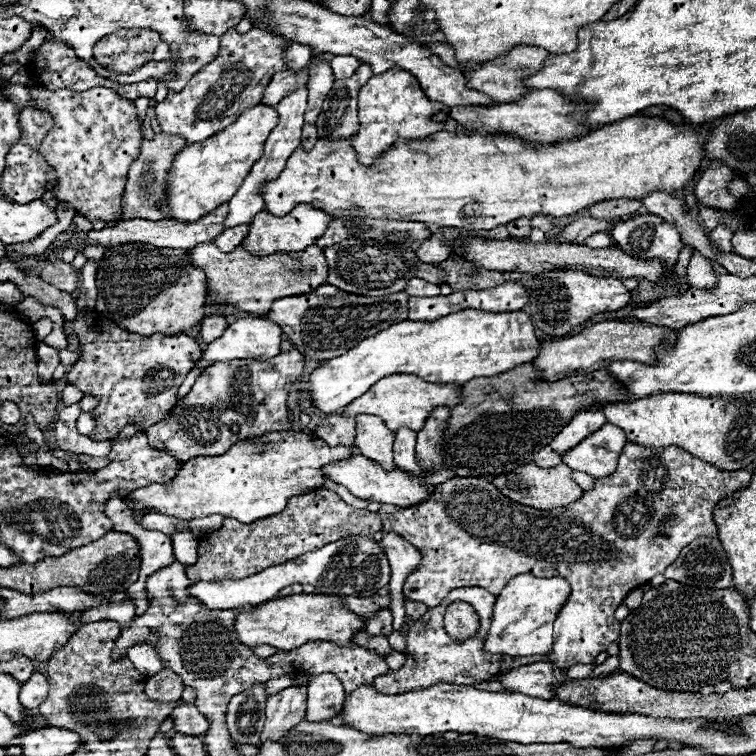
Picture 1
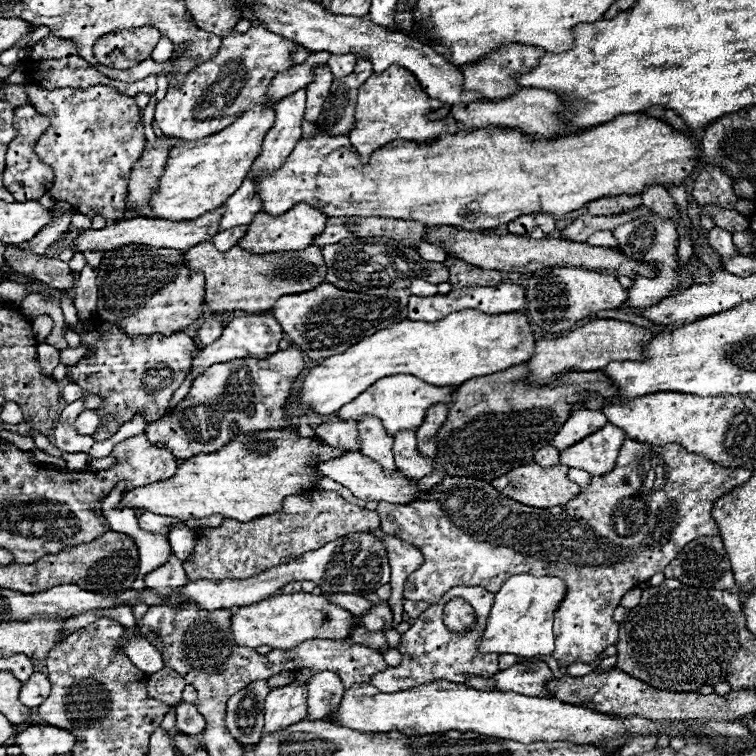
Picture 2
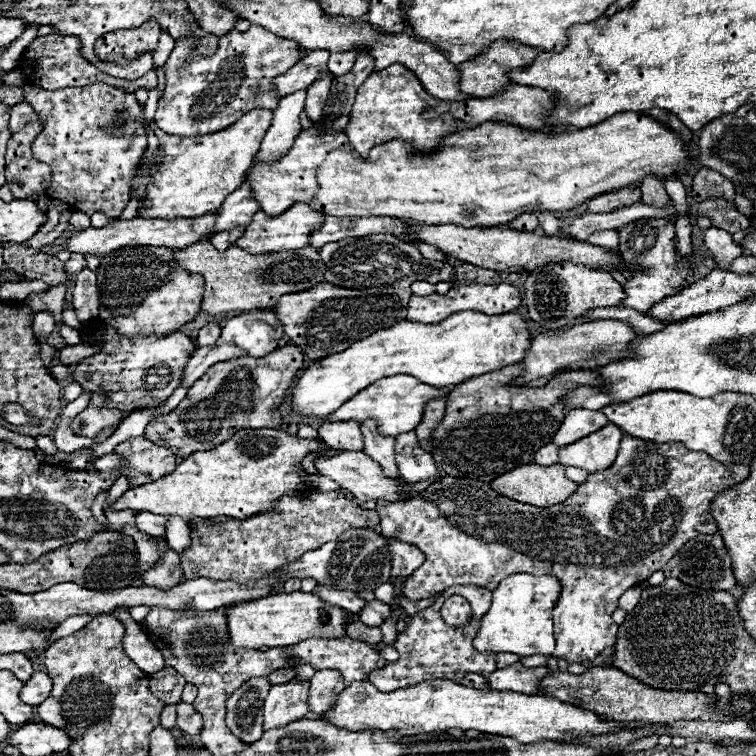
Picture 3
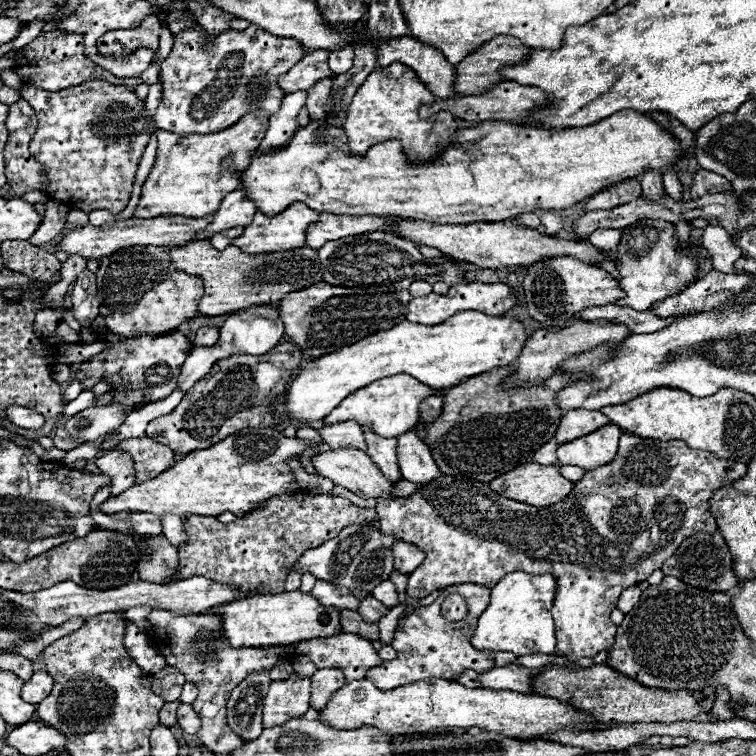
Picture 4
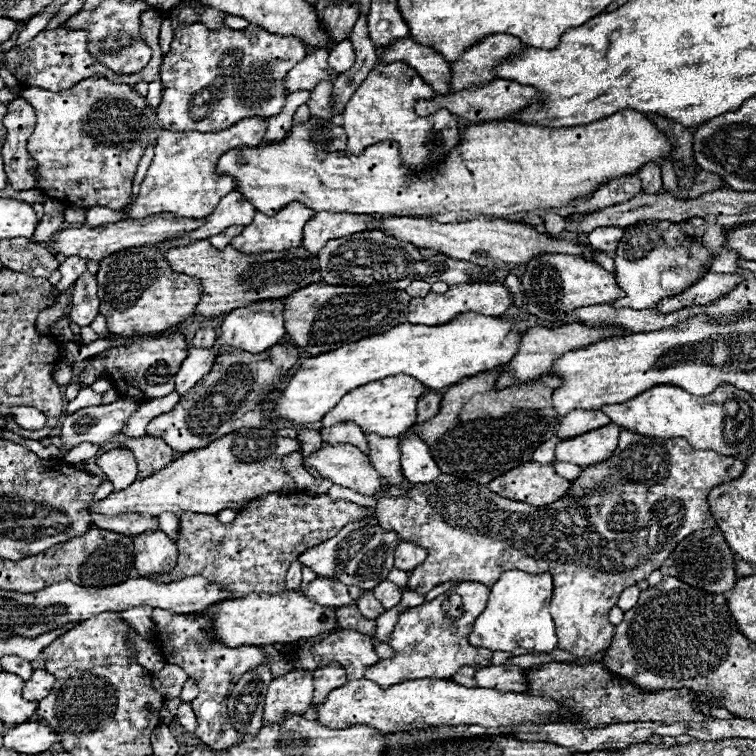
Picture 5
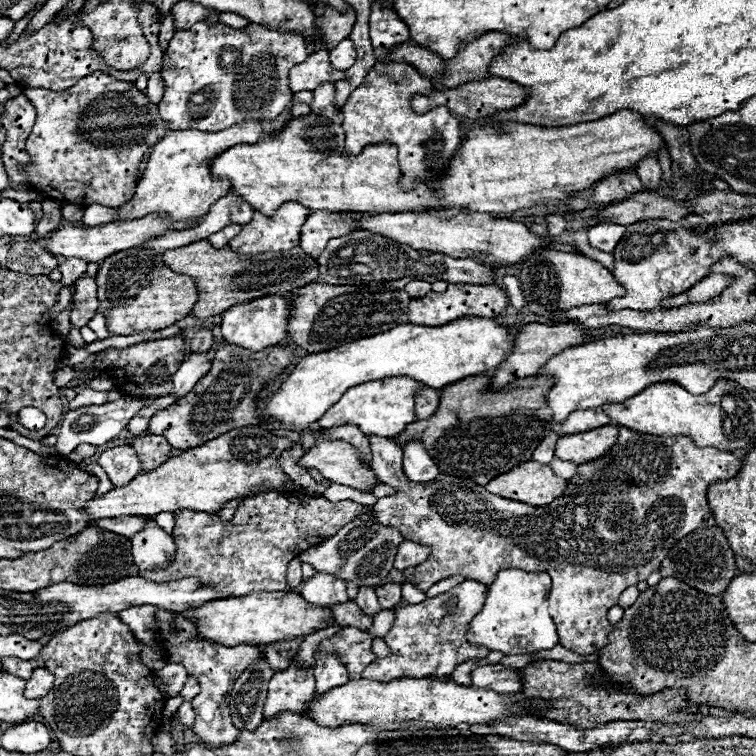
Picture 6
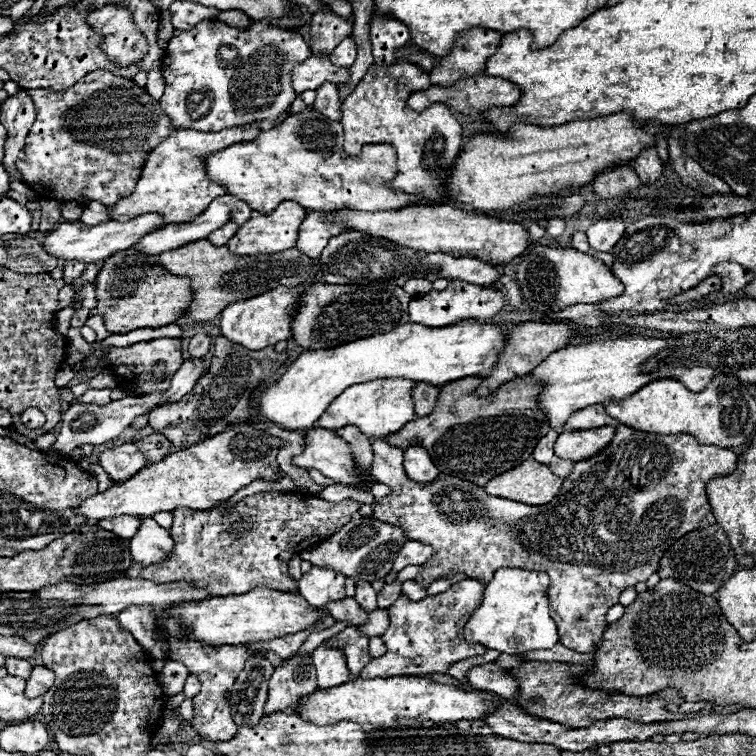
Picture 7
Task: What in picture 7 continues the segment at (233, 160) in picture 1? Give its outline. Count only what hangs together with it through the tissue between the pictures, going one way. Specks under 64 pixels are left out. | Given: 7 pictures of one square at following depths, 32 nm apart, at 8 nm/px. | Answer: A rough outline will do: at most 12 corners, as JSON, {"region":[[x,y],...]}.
{"region":[[260,124],[174,130],[110,220],[188,222],[226,194],[202,158],[252,140]]}

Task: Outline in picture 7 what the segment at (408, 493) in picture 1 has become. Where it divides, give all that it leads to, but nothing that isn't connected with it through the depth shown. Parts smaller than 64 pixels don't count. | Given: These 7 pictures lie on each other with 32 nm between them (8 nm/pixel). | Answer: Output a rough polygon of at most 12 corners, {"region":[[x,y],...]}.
{"region":[[328,428],[308,430],[292,464],[338,484],[358,478],[348,444]]}

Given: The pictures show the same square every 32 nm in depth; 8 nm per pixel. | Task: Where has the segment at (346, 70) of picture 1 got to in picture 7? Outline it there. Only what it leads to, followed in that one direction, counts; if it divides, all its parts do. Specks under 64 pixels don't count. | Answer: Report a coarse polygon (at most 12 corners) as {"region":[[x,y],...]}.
{"region":[[344,38],[329,56],[336,66],[352,66],[356,44]]}

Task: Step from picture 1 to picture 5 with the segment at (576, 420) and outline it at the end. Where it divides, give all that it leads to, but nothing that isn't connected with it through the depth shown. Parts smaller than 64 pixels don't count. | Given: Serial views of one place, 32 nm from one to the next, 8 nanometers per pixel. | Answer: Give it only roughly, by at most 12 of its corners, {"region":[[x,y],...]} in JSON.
{"region":[[572,410],[560,420],[558,438],[608,424],[600,410]]}

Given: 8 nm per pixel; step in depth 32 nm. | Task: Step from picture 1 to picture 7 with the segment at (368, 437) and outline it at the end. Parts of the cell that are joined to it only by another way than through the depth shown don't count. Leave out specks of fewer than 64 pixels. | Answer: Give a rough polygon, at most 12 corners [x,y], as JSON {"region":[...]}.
{"region":[[616,426],[528,506],[374,438],[382,522],[416,576],[546,572],[560,644],[592,652],[620,594],[714,524],[736,454]]}

